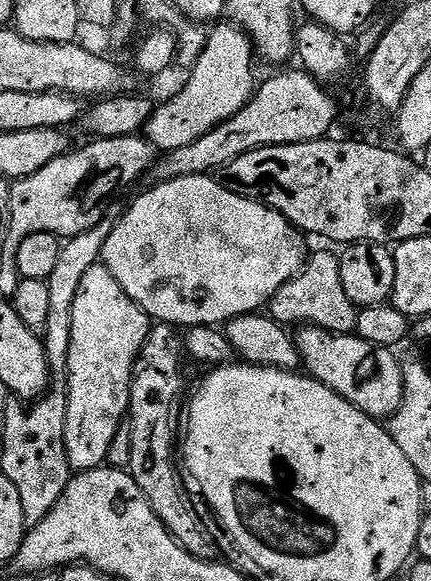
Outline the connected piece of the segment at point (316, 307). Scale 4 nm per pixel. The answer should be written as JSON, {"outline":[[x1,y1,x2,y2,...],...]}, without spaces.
{"outline":[[317,250,308,255,307,261,275,296,267,303,268,317,276,322,290,324,305,324,318,326,328,330,331,334,351,334,357,329,358,307,347,296,343,288,343,276,341,275,341,260,336,253,329,250]]}

